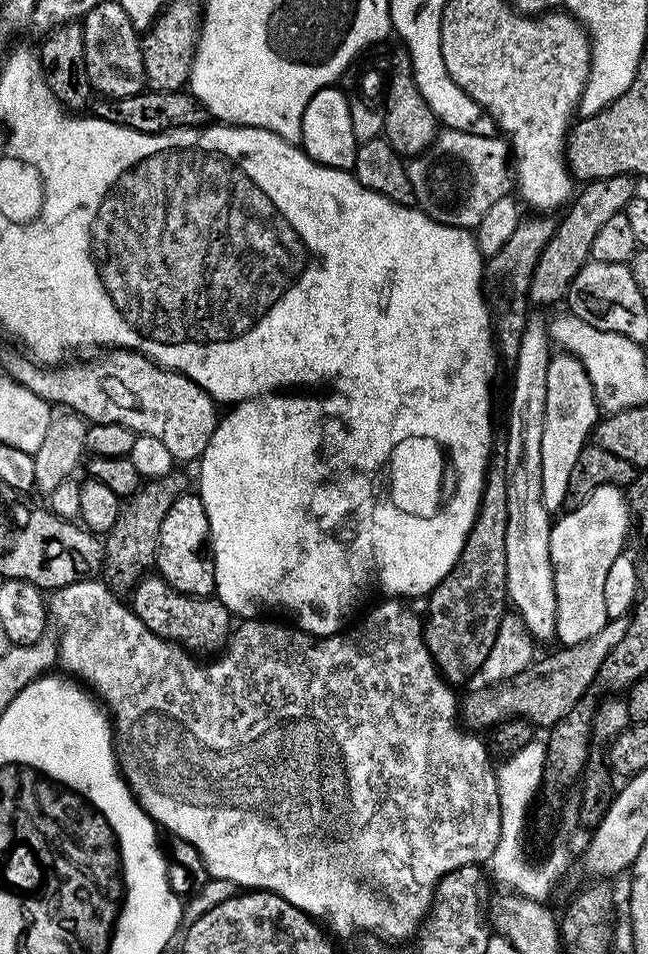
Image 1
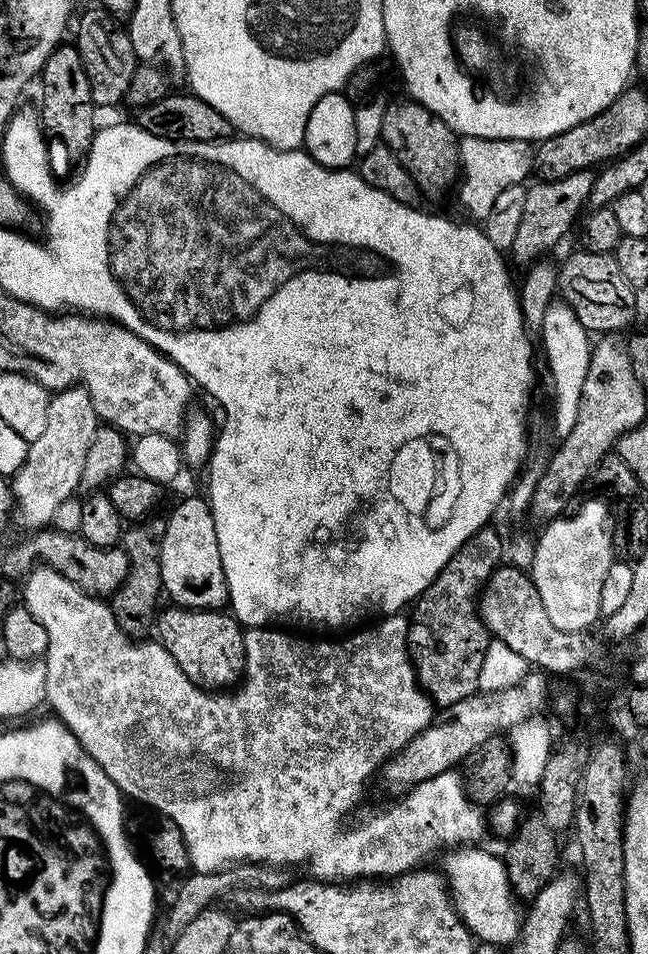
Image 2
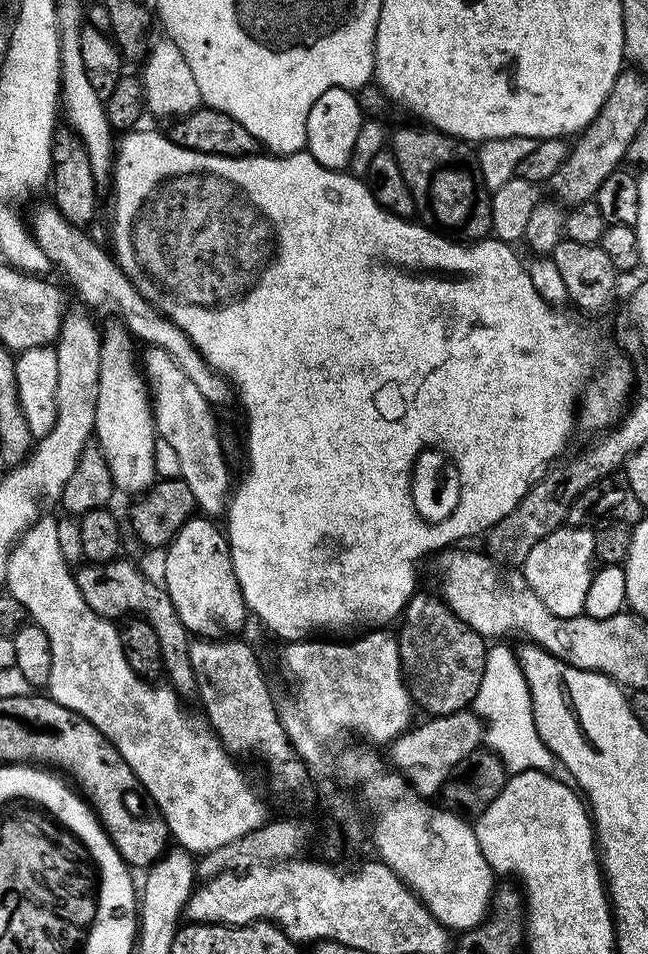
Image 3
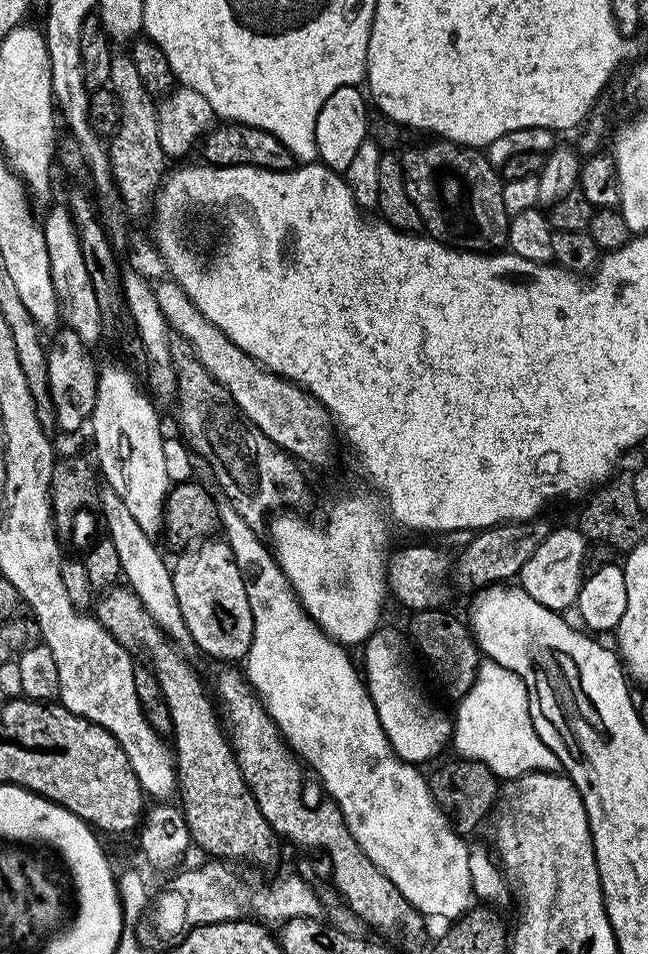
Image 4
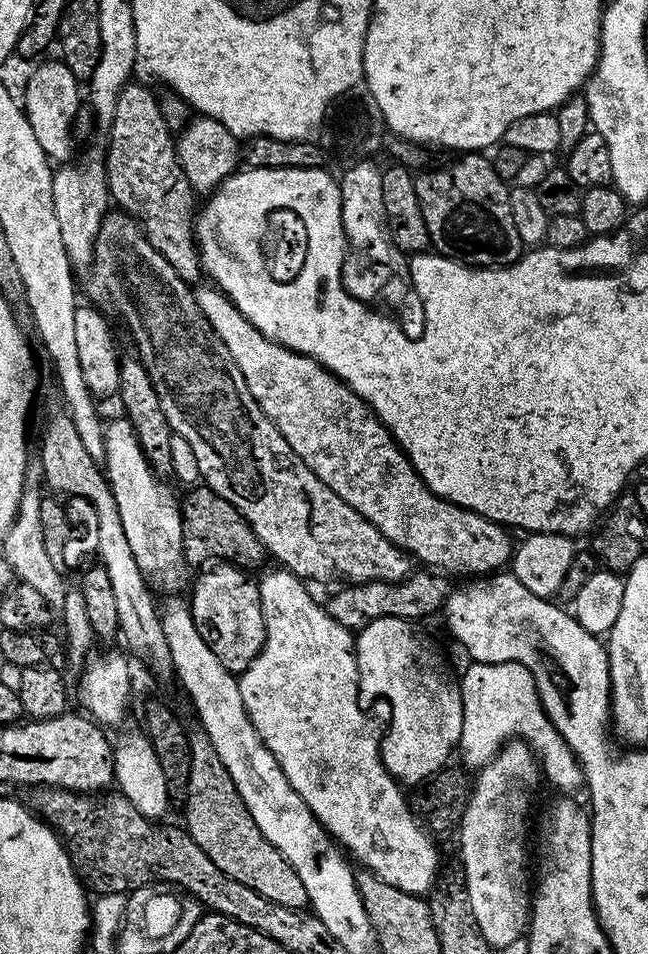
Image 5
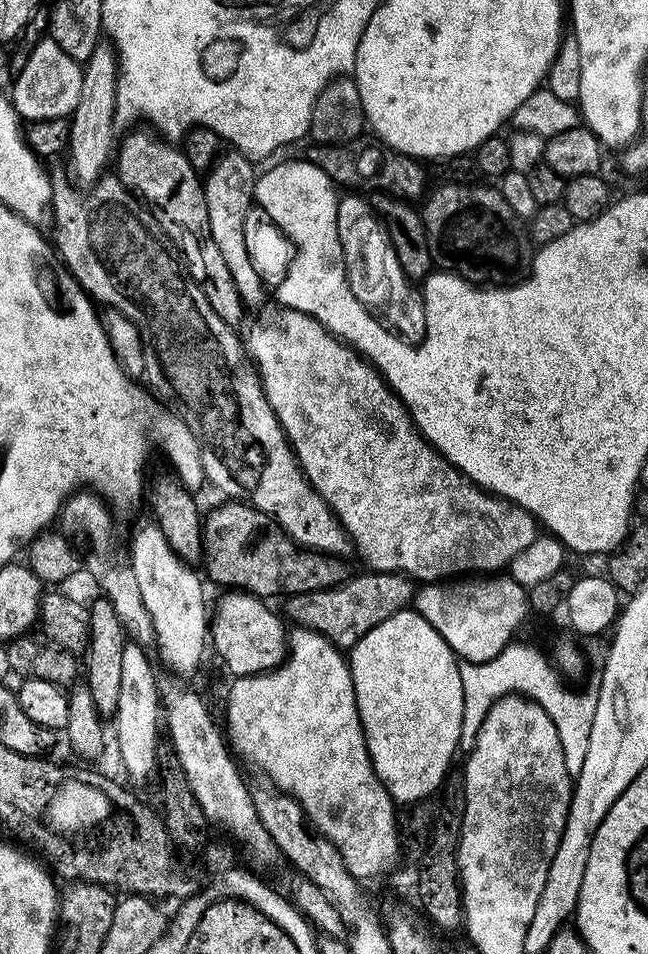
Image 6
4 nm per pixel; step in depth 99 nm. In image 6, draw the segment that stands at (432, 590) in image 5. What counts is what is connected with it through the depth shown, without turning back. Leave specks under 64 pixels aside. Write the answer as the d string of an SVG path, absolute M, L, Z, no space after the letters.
M364 570L361 576L353 575L334 588L319 588L316 592L299 592L287 597L288 614L295 625L309 628L312 632L322 634L332 645L341 650L350 650L378 622L386 622L394 614L405 611L414 600L414 584L401 572L373 572Z

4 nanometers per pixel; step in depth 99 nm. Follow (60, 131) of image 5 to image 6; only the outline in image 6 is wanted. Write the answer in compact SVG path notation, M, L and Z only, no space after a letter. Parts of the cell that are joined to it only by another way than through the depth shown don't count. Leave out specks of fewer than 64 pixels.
M41 37L28 55L26 64L13 79L15 82L10 91L12 105L20 118L28 122L56 117L67 119L78 106L83 77L83 67L79 61L70 58L51 37Z

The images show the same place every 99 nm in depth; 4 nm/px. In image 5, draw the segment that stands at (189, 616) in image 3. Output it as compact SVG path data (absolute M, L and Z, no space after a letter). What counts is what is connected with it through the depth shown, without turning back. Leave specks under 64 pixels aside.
M216 562L209 572L196 580L190 595L190 607L198 634L214 650L218 662L234 674L245 672L264 645L264 616L260 612L260 589L247 580L245 573L231 562Z

